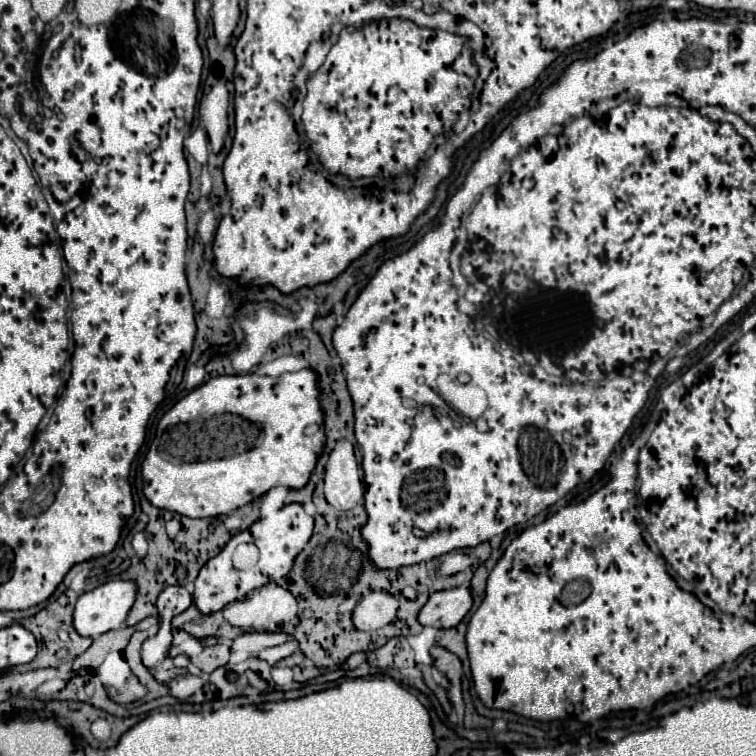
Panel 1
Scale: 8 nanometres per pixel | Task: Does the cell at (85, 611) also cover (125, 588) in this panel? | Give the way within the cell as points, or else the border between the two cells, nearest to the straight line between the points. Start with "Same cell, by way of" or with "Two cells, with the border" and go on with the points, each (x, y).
Same cell, by way of (104, 610), (114, 598)

